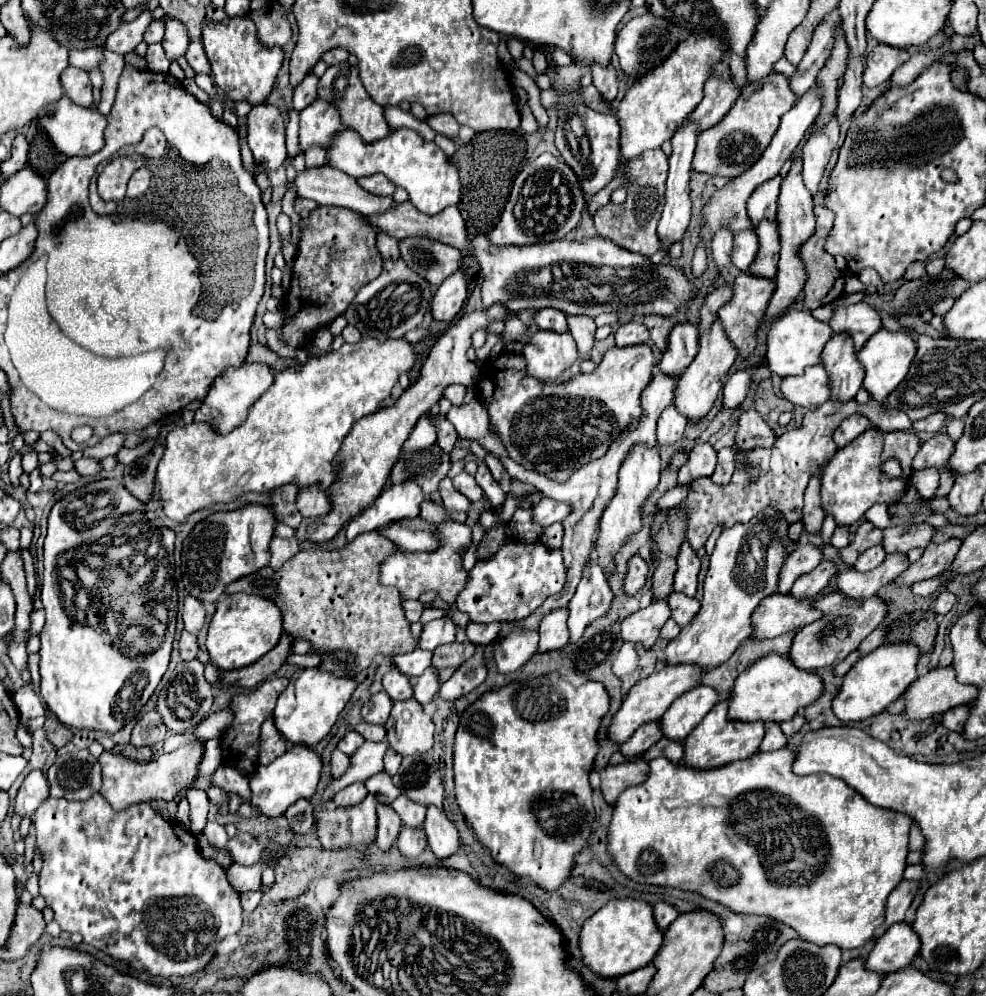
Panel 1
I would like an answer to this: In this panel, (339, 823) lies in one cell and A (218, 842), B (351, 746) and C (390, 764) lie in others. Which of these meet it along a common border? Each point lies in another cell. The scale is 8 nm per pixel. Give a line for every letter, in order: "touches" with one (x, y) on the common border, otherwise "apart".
A: apart
B: apart
C: apart

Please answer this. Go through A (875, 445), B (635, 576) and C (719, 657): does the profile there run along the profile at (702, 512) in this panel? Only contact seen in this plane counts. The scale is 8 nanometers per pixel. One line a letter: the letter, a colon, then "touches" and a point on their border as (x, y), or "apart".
A: touches (893, 431)
B: apart
C: touches (756, 515)

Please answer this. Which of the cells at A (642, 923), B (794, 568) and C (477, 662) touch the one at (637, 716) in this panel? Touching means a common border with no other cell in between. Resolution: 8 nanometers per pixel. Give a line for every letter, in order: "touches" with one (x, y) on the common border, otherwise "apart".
A: apart
B: apart
C: apart

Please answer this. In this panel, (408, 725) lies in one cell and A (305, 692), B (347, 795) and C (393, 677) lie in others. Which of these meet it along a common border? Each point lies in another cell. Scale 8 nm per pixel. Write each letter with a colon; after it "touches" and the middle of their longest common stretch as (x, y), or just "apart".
A: apart
B: apart
C: touches (403, 700)

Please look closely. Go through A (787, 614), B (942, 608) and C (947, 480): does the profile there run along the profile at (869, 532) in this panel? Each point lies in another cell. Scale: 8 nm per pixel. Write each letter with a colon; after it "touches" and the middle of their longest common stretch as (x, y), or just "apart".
A: apart
B: apart
C: apart

